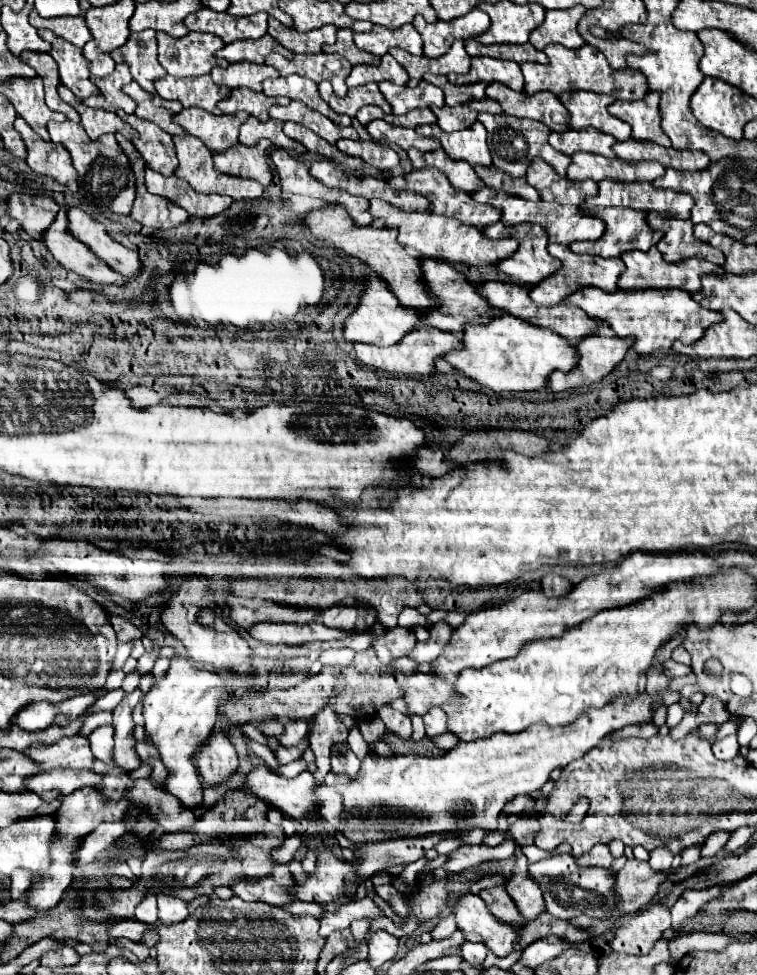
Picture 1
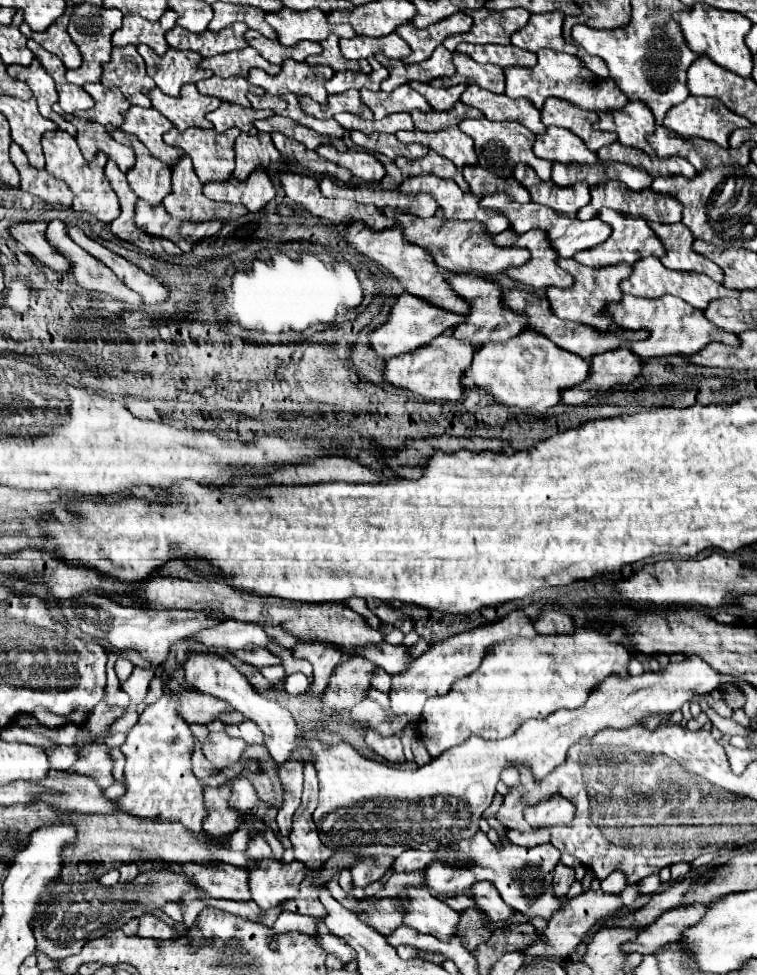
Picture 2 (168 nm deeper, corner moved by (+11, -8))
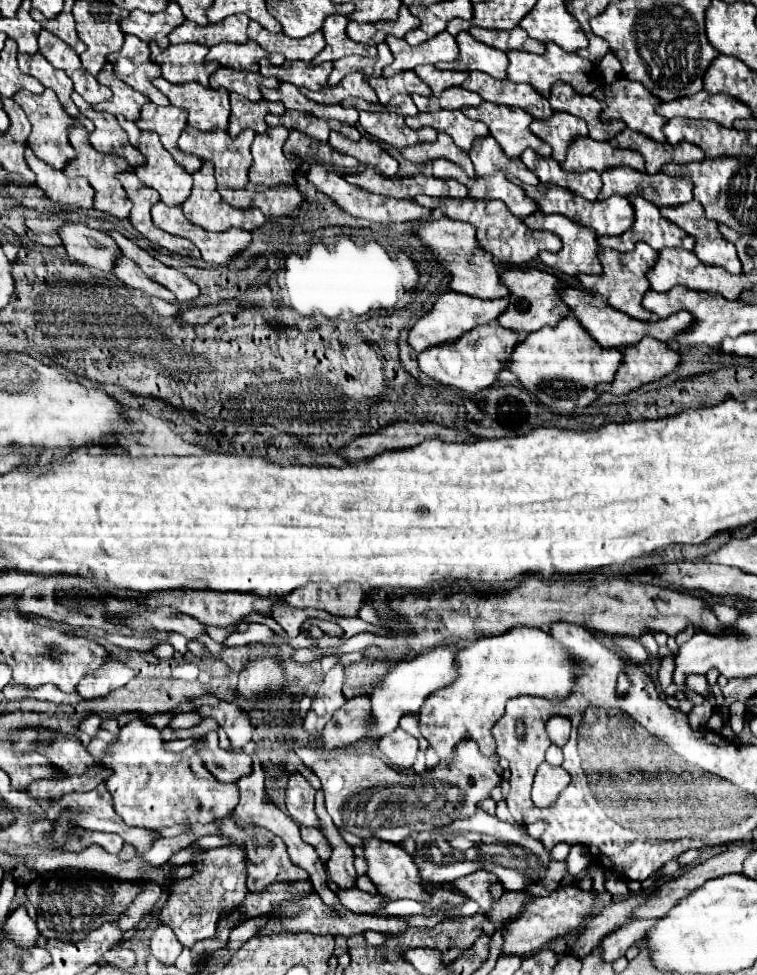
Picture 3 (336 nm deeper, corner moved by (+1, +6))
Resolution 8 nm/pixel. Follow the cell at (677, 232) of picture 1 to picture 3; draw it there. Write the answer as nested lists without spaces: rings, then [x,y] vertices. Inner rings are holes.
[[[689,201],[675,207],[661,207],[665,219],[673,221],[685,233],[697,239],[695,255],[705,265],[725,267],[729,273],[741,273],[741,261],[737,257],[737,249],[733,243],[725,241],[719,233],[719,225],[707,219],[705,209],[699,201]]]

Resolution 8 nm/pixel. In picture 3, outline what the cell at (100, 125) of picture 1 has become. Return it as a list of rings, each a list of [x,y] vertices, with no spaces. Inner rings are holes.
[[[73,93],[71,99],[79,107],[79,111],[95,123],[95,131],[89,135],[89,143],[97,151],[109,153],[109,155],[119,155],[119,157],[127,159],[127,163],[133,167],[143,165],[143,155],[127,141],[127,135],[123,133],[123,129],[115,117],[111,117],[109,113],[95,111],[79,93]]]

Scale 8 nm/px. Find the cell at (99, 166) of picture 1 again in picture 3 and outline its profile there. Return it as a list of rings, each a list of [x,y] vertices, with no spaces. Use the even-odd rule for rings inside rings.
[[[77,125],[71,127],[71,145],[73,149],[77,151],[77,159],[71,161],[71,165],[67,165],[65,169],[65,175],[71,179],[71,177],[85,177],[89,181],[89,185],[95,189],[95,209],[103,211],[103,213],[109,213],[117,219],[127,219],[129,213],[131,213],[131,201],[127,201],[127,195],[123,193],[123,187],[119,185],[119,179],[115,177],[117,173],[125,173],[129,167],[127,167],[127,161],[123,161],[123,157],[115,157],[115,155],[103,155],[99,151],[95,151],[89,143],[89,133],[83,131],[83,127]]]

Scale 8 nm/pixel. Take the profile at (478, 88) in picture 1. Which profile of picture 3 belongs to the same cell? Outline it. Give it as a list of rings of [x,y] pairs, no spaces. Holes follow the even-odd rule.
[[[419,65],[415,69],[415,73],[431,87],[435,97],[439,97],[439,93],[443,93],[445,89],[449,89],[453,85],[461,85],[469,75],[469,73],[463,73],[463,71],[441,71],[433,65]]]

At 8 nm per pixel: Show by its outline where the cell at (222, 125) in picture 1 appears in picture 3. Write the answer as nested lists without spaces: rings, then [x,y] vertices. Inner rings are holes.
[[[247,129],[247,133],[243,133],[243,137],[229,137],[229,133],[197,133],[197,149],[193,149],[191,153],[195,153],[197,157],[201,157],[203,161],[211,161],[215,165],[215,179],[219,187],[225,189],[245,189],[245,185],[249,183],[249,169],[253,163],[251,157],[251,141],[253,141],[255,133],[251,133],[251,129]]]

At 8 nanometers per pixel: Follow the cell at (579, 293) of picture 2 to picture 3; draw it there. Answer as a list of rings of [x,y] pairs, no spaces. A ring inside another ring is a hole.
[[[637,243],[637,247],[631,253],[619,253],[613,249],[601,249],[599,257],[603,261],[603,275],[589,275],[589,277],[581,277],[583,289],[593,291],[597,295],[607,295],[607,301],[611,307],[639,319],[639,321],[649,321],[651,313],[641,305],[643,295],[651,289],[647,273],[649,269],[655,265],[655,261],[659,259],[659,253],[655,249],[651,249],[647,243]]]

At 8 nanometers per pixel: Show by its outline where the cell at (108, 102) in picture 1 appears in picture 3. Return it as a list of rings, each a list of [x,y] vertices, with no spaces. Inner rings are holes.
[[[105,65],[101,69],[101,73],[97,75],[97,81],[107,85],[111,91],[113,91],[113,97],[105,103],[97,103],[95,109],[97,111],[105,111],[105,113],[111,113],[111,115],[123,115],[125,119],[129,121],[137,121],[139,119],[139,113],[141,113],[141,107],[149,101],[145,95],[141,95],[139,91],[131,89],[127,83],[123,83],[115,71],[113,71],[113,65]]]

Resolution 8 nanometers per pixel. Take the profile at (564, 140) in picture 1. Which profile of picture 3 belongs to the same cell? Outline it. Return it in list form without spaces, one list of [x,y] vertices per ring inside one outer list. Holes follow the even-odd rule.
[[[555,111],[545,121],[533,121],[529,125],[529,129],[541,141],[551,145],[551,149],[553,149],[551,157],[559,163],[565,157],[567,145],[571,145],[571,141],[575,137],[585,137],[587,135],[587,125],[581,117],[575,117],[571,113],[561,113],[561,111]]]

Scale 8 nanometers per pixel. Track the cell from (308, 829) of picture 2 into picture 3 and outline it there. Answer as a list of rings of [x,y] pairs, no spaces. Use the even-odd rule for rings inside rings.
[[[322,789],[317,791],[315,795],[315,812],[324,826],[323,833],[325,833],[325,837],[329,839],[329,843],[333,847],[333,855],[327,863],[327,871],[329,871],[331,879],[337,883],[339,889],[351,889],[357,881],[357,871],[353,867],[353,849],[351,849],[351,845],[347,845],[341,839],[337,827],[335,827],[326,811]]]

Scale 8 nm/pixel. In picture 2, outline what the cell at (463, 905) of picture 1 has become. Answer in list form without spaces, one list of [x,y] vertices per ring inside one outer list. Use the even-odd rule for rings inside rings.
[[[411,887],[409,899],[411,901],[403,901],[407,909],[405,925],[443,941],[457,935],[457,923],[461,919],[459,911],[451,909],[445,901],[429,895],[429,889]]]

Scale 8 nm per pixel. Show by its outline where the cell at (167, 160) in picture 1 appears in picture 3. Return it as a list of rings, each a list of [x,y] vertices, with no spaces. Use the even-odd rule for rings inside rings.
[[[117,117],[117,119],[119,119],[119,125],[125,129],[131,145],[137,147],[137,149],[143,153],[143,157],[145,157],[145,163],[143,163],[139,169],[135,169],[135,175],[141,179],[141,183],[143,183],[145,187],[155,189],[165,205],[169,205],[169,207],[183,205],[183,203],[189,199],[191,189],[193,189],[193,179],[191,179],[191,175],[189,175],[181,165],[175,163],[175,159],[171,157],[171,153],[167,153],[167,149],[163,149],[161,141],[159,141],[159,137],[155,137],[155,133],[143,133],[135,123],[127,121],[125,117]]]

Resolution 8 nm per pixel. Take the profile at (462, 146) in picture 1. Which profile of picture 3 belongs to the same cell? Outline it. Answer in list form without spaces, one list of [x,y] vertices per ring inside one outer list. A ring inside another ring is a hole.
[[[435,111],[435,113],[417,113],[415,117],[405,117],[409,129],[433,127],[435,131],[447,133],[455,145],[463,151],[471,149],[475,137],[485,137],[489,133],[487,125],[481,121],[471,121],[461,111]]]

